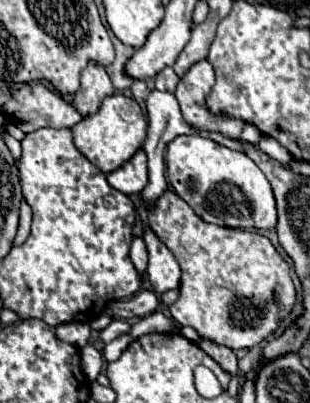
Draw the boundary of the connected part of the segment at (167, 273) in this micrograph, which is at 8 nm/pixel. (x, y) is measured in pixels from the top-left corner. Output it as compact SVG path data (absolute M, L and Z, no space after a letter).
M151 228L143 230L143 240L145 240L147 252L149 252L147 278L153 286L153 290L157 294L163 294L165 290L177 288L181 270L179 270L175 256L171 254L171 250L159 240L159 236Z

